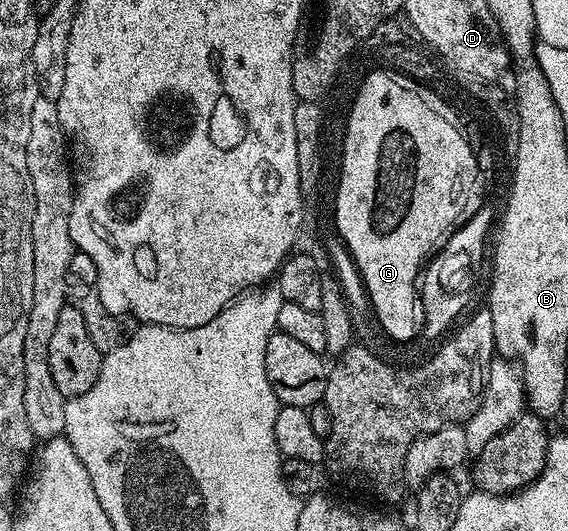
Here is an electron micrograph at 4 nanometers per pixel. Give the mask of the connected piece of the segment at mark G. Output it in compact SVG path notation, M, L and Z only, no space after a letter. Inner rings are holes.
M371 77L368 85L355 90L355 96L348 111L340 176L334 189L334 196L336 195L336 228L334 229L347 245L360 270L365 291L371 301L371 312L375 314L378 323L385 328L387 335L392 336L397 343L415 342L421 332L422 308L421 298L418 296L418 282L421 280L422 270L440 253L454 230L467 223L468 213L472 213L472 209L480 209L476 206L476 169L472 169L472 157L468 157L468 149L464 149L465 143L463 133L458 132L451 121L447 122L437 117L437 110L426 107L424 99L415 96L408 86L403 85L398 79Z

